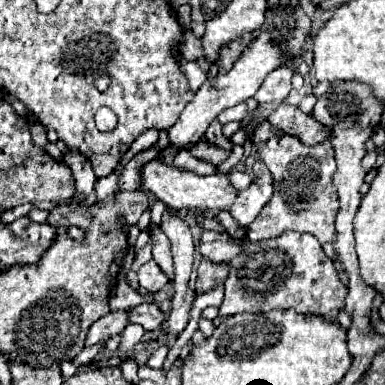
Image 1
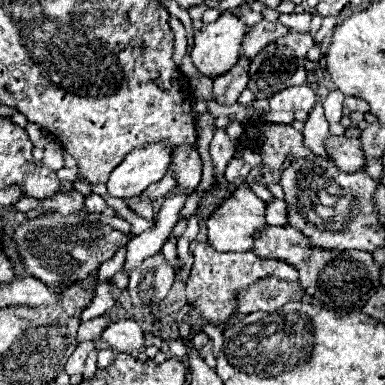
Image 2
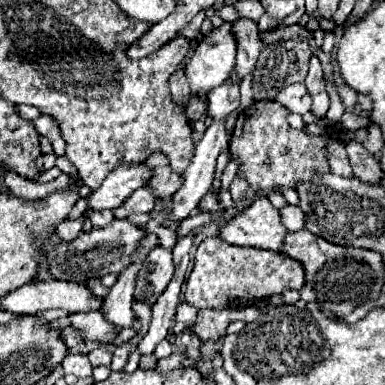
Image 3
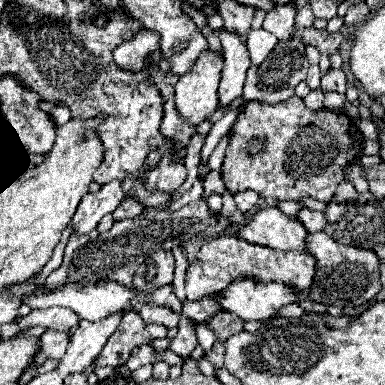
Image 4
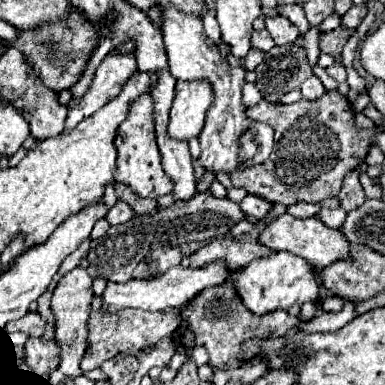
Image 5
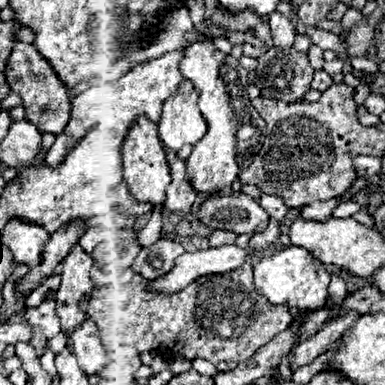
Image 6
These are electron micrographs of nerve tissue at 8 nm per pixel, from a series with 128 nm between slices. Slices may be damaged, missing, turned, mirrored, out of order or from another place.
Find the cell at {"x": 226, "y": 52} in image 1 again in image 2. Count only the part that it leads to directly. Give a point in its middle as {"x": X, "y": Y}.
{"x": 266, "y": 32}

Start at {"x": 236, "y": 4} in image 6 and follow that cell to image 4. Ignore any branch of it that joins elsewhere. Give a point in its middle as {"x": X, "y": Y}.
{"x": 236, "y": 55}

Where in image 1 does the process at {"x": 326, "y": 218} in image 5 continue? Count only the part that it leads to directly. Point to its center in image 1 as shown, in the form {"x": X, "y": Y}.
{"x": 249, "y": 204}

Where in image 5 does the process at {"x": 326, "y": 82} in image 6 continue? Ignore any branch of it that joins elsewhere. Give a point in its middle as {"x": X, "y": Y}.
{"x": 313, "y": 89}

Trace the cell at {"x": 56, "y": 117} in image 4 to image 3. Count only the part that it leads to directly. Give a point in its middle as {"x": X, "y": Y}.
{"x": 48, "y": 128}

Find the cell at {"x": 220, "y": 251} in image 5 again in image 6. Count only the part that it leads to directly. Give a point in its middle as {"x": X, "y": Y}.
{"x": 220, "y": 239}

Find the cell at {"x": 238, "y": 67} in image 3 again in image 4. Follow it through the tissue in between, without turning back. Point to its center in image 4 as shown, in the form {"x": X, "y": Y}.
{"x": 238, "y": 18}

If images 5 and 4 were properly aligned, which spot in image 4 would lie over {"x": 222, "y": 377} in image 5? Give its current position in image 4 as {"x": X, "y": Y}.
{"x": 222, "y": 377}

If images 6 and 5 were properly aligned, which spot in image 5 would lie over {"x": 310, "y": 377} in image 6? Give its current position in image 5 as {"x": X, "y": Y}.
{"x": 310, "y": 381}

